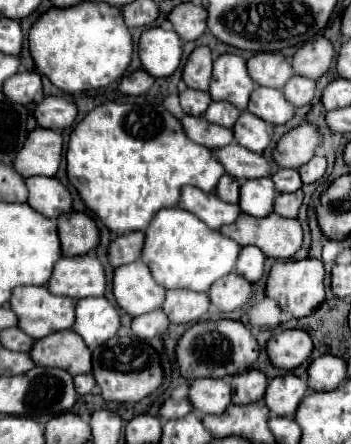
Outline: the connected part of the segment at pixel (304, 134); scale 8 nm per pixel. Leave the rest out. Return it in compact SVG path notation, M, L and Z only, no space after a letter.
M299 124L297 128L293 128L291 132L287 132L275 148L275 160L281 168L295 168L299 170L299 166L307 164L313 156L315 150L323 144L323 136L319 132L319 128L315 128L313 124Z

